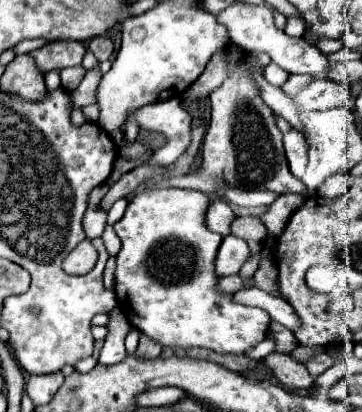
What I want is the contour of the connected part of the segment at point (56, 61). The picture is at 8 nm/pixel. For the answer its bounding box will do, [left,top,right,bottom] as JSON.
[30,41,86,73]

